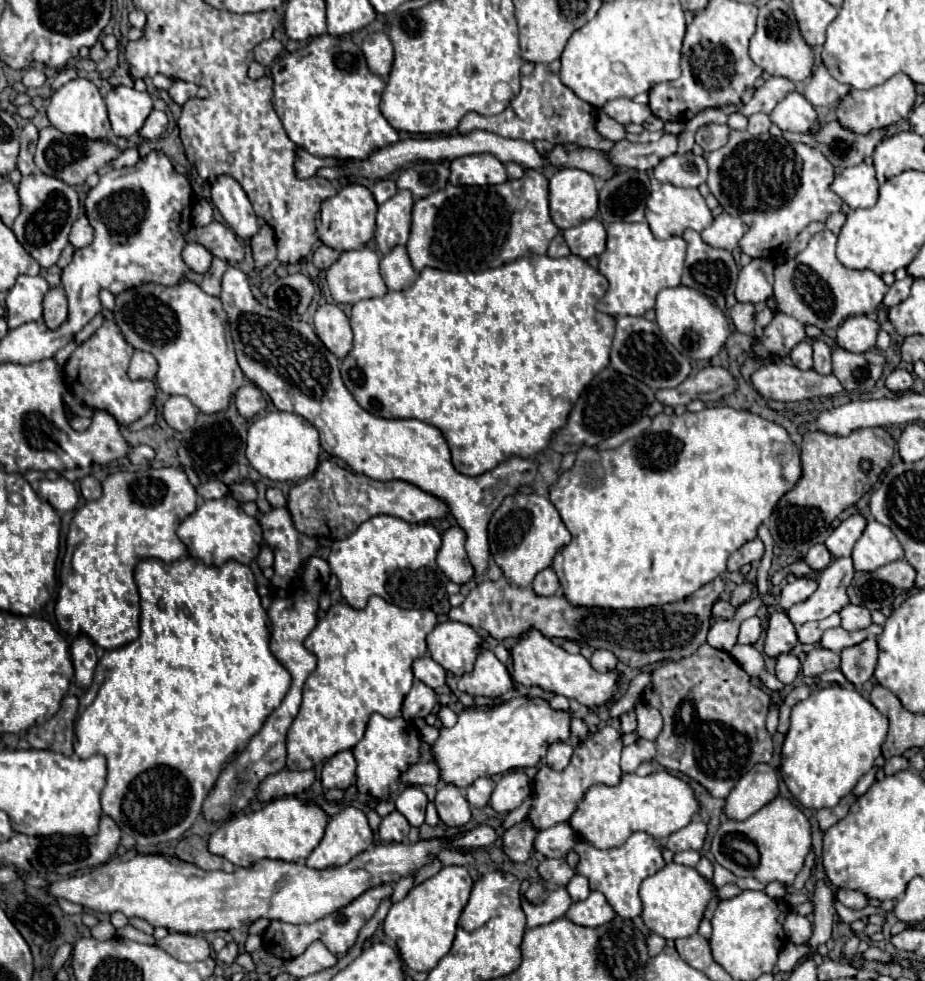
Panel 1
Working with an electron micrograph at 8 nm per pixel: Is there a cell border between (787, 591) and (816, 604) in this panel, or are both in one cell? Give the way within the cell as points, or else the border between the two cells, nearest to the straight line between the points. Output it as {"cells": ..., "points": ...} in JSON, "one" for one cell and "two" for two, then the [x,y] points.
{"cells":"two","points":[[783,610],[794,607],[794,604],[805,602],[810,598],[817,590],[816,579]]}

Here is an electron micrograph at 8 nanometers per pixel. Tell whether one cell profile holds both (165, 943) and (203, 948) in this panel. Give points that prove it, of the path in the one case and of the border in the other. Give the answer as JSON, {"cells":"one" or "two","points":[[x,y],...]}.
{"cells":"one","points":[[185,939]]}

